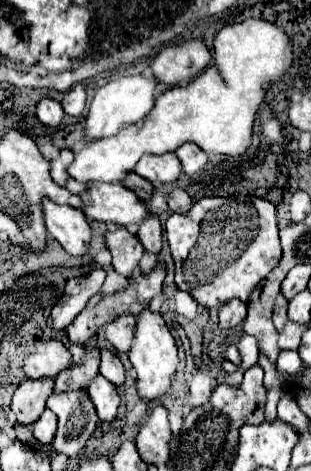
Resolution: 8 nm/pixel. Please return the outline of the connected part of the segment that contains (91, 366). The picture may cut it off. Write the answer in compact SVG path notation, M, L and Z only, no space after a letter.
M86 344L84 346L84 356L78 364L74 364L72 368L60 372L60 376L56 376L56 392L62 390L78 390L78 388L86 388L88 382L98 374L98 362L100 358L94 356L100 348L96 344Z

